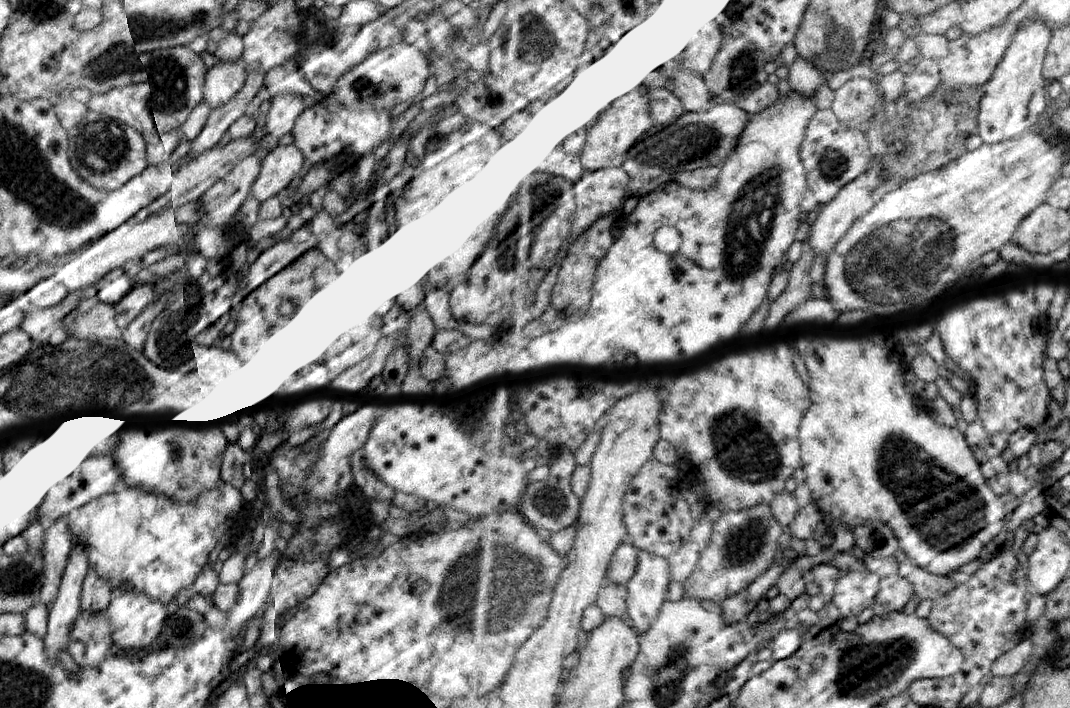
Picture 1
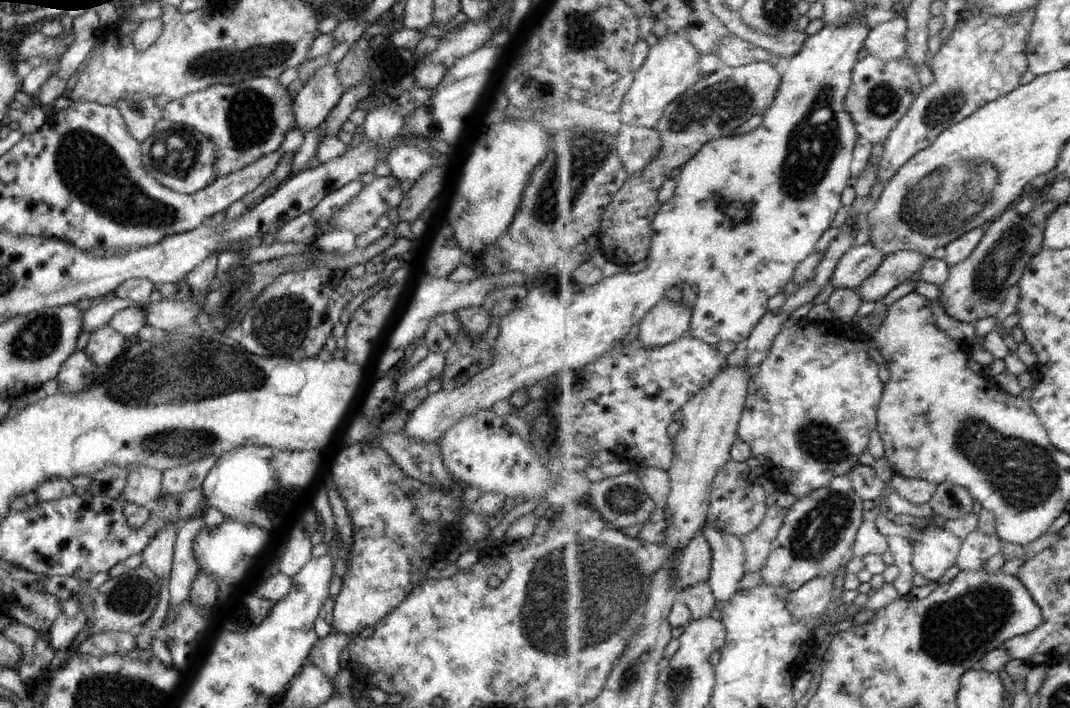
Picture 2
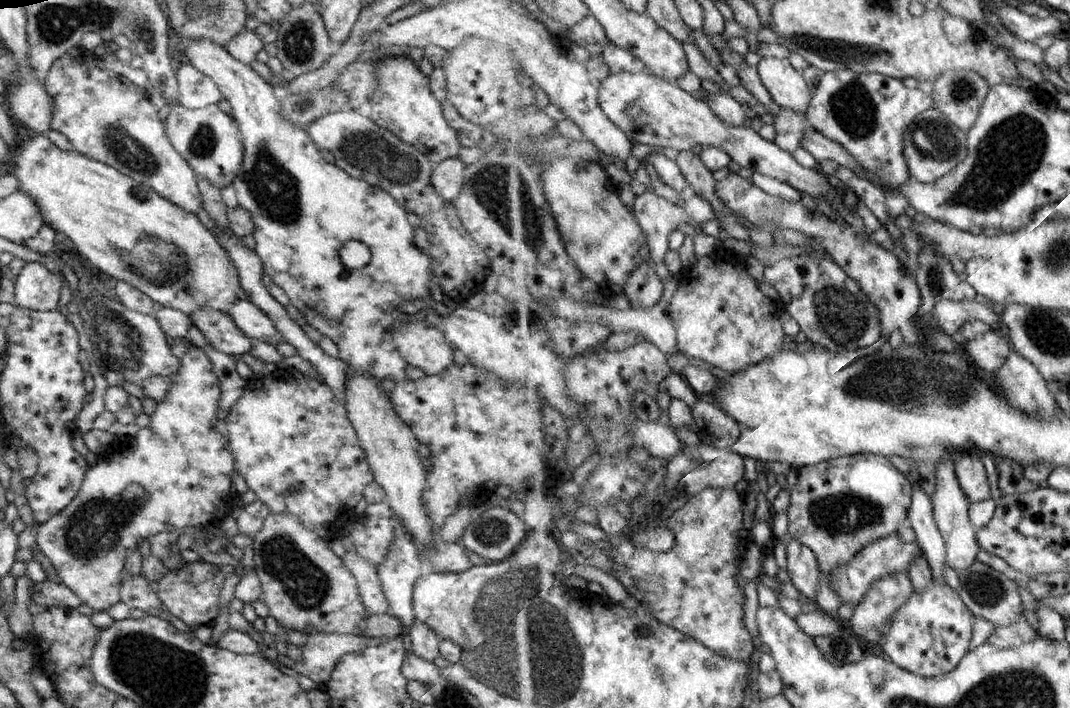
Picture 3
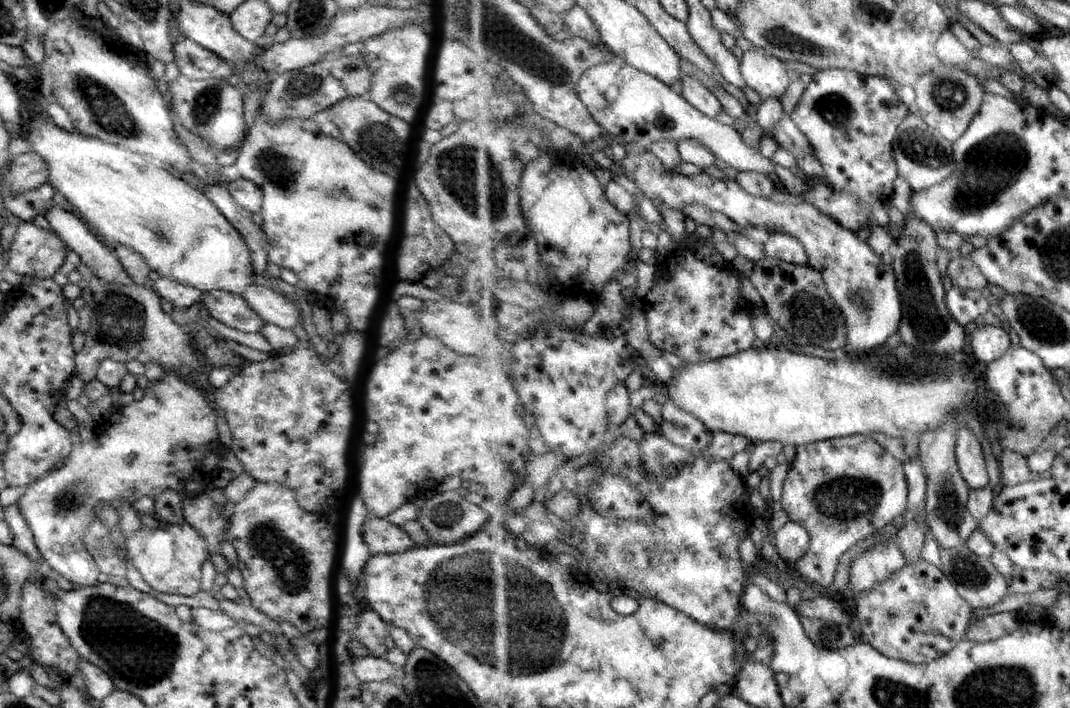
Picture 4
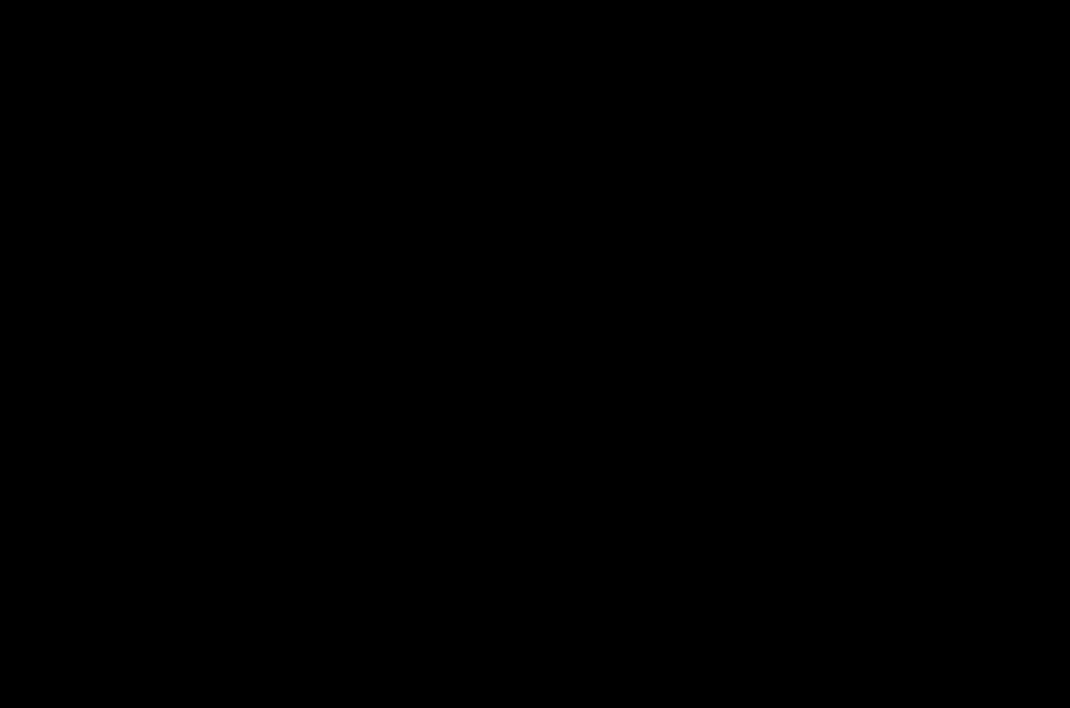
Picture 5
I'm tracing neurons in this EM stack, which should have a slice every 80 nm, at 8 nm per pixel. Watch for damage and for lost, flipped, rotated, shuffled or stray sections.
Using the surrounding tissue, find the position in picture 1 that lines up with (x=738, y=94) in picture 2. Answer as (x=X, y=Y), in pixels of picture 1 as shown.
(x=695, y=140)

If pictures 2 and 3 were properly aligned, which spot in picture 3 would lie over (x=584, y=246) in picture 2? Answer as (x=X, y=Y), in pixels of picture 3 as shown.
(x=502, y=280)

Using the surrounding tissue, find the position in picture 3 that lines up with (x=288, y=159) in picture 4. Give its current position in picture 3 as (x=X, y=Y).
(x=284, y=180)

